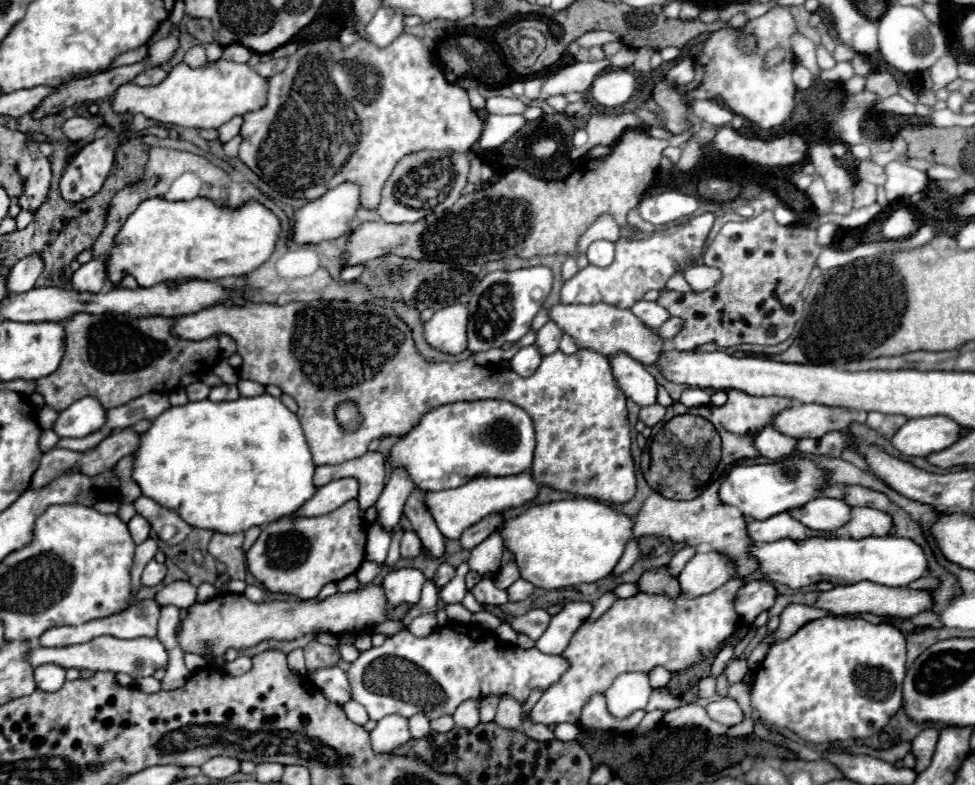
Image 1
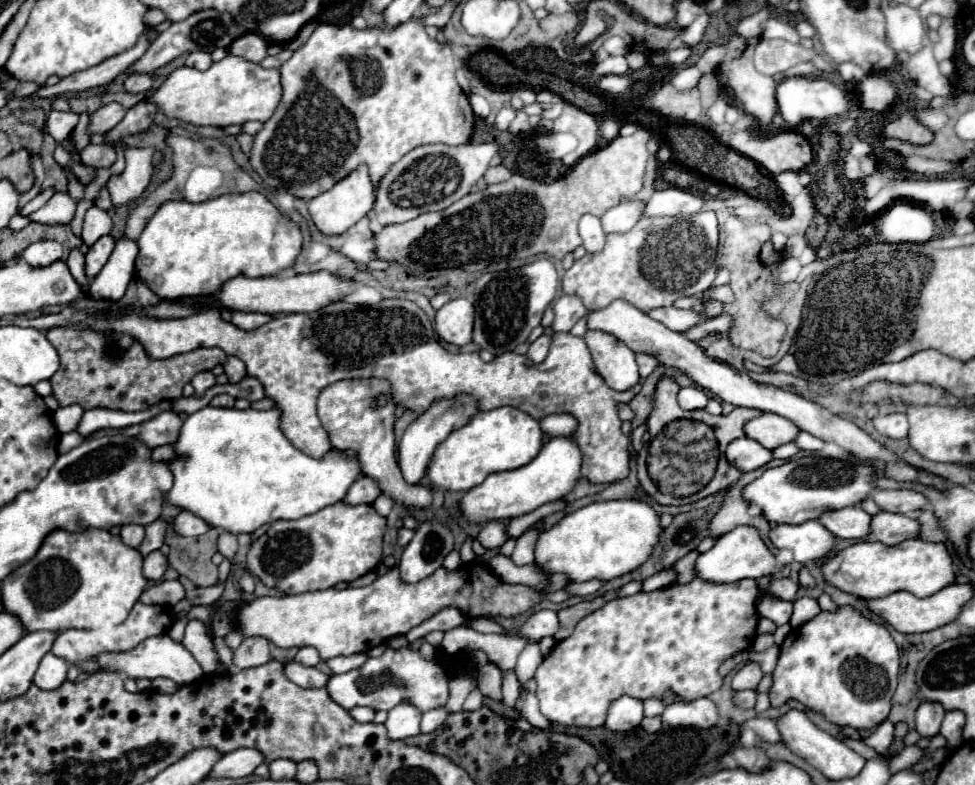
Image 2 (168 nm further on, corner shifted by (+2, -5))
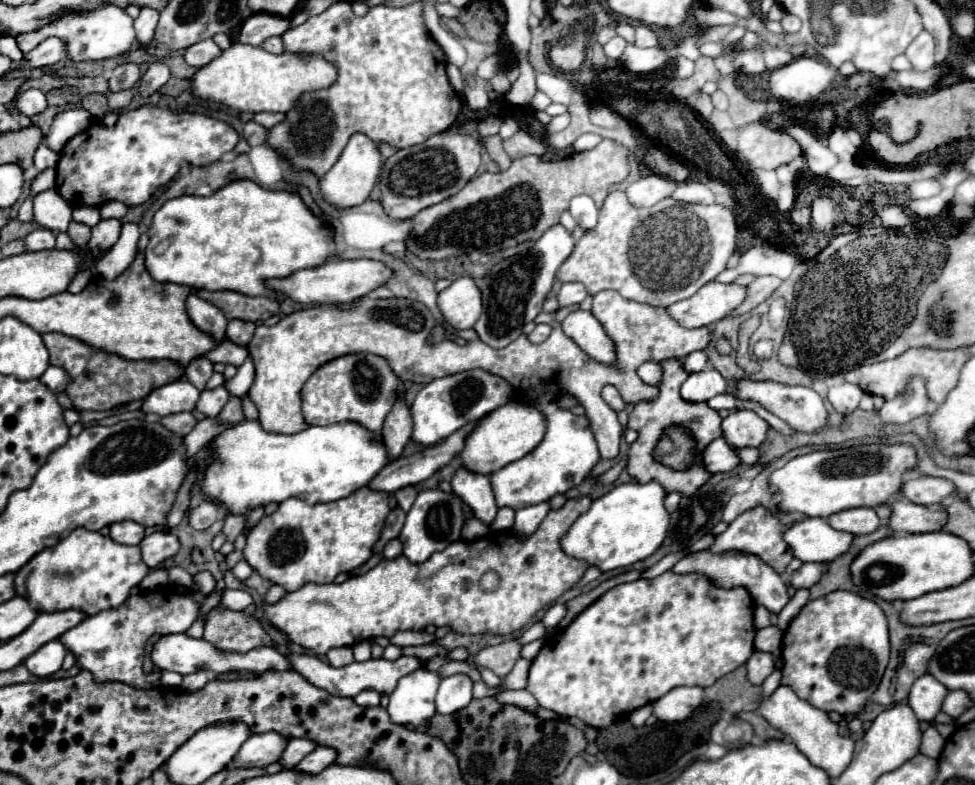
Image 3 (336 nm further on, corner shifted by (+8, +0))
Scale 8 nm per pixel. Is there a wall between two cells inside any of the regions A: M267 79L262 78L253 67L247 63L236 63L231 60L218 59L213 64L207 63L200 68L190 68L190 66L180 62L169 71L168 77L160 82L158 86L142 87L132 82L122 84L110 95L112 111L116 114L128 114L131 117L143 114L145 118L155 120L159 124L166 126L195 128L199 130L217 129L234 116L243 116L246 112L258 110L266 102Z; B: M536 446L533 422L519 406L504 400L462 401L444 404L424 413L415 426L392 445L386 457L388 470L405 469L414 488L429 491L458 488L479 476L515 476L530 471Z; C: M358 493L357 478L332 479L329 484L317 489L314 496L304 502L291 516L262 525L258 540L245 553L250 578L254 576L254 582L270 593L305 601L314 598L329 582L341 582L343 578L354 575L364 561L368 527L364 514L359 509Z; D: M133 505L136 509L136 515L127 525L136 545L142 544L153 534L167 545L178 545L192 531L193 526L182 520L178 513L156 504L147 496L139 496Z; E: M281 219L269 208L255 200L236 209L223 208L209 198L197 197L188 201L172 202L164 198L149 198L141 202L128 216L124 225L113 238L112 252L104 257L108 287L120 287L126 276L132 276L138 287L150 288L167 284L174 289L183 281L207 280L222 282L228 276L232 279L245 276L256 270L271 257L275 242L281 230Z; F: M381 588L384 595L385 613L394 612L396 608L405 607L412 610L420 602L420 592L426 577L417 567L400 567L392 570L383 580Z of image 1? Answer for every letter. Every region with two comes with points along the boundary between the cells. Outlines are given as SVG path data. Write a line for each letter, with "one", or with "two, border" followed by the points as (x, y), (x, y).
A: one
B: one
C: two, border (356, 499), (350, 499), (321, 515), (290, 516)
D: two, border (136, 513), (149, 523), (152, 534)
E: one
F: one

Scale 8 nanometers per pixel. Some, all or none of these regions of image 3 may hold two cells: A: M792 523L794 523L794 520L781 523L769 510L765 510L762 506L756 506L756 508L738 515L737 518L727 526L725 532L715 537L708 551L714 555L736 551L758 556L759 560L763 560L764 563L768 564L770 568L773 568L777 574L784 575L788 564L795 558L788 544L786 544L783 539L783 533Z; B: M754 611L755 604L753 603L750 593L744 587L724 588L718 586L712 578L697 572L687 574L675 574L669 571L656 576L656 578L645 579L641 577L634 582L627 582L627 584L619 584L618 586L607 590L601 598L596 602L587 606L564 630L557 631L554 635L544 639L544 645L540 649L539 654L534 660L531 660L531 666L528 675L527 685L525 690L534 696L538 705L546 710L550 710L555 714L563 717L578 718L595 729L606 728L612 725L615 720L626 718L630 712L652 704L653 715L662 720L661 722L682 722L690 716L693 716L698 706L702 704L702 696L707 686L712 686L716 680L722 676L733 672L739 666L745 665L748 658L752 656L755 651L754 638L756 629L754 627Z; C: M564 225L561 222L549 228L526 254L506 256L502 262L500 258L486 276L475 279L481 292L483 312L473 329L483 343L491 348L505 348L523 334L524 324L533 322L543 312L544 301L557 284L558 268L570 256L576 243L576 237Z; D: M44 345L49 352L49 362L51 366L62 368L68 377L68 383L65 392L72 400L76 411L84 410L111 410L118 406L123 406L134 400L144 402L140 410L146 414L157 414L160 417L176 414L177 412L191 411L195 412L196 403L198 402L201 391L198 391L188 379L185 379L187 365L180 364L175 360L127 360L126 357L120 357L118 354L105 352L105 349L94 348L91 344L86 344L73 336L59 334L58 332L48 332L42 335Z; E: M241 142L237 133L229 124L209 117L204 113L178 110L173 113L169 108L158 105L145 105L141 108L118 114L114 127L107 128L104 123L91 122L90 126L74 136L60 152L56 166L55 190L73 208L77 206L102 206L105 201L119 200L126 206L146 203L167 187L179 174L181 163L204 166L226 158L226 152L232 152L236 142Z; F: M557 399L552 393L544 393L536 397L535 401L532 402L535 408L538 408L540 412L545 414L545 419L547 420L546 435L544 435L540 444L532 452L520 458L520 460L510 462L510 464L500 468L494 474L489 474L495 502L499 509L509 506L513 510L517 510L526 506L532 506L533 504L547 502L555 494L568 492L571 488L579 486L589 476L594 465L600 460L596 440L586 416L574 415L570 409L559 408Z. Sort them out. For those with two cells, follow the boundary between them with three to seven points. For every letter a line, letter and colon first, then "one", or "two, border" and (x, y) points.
A: one
B: two, border (701, 688), (686, 685), (672, 687), (651, 703)
C: one
D: two, border (183, 378), (156, 387), (145, 399)
E: one
F: one

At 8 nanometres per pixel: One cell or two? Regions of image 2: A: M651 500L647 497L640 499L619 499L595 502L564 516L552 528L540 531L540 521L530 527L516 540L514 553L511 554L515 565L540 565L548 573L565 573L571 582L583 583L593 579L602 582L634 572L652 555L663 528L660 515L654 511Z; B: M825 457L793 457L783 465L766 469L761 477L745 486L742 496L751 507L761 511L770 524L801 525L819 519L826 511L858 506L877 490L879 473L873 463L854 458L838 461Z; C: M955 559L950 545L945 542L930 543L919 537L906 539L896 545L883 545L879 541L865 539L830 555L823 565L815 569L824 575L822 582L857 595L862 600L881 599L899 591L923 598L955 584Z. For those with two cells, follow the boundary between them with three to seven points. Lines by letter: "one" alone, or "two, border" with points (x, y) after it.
A: two, border (541, 531), (534, 548), (535, 563)
B: one
C: one

